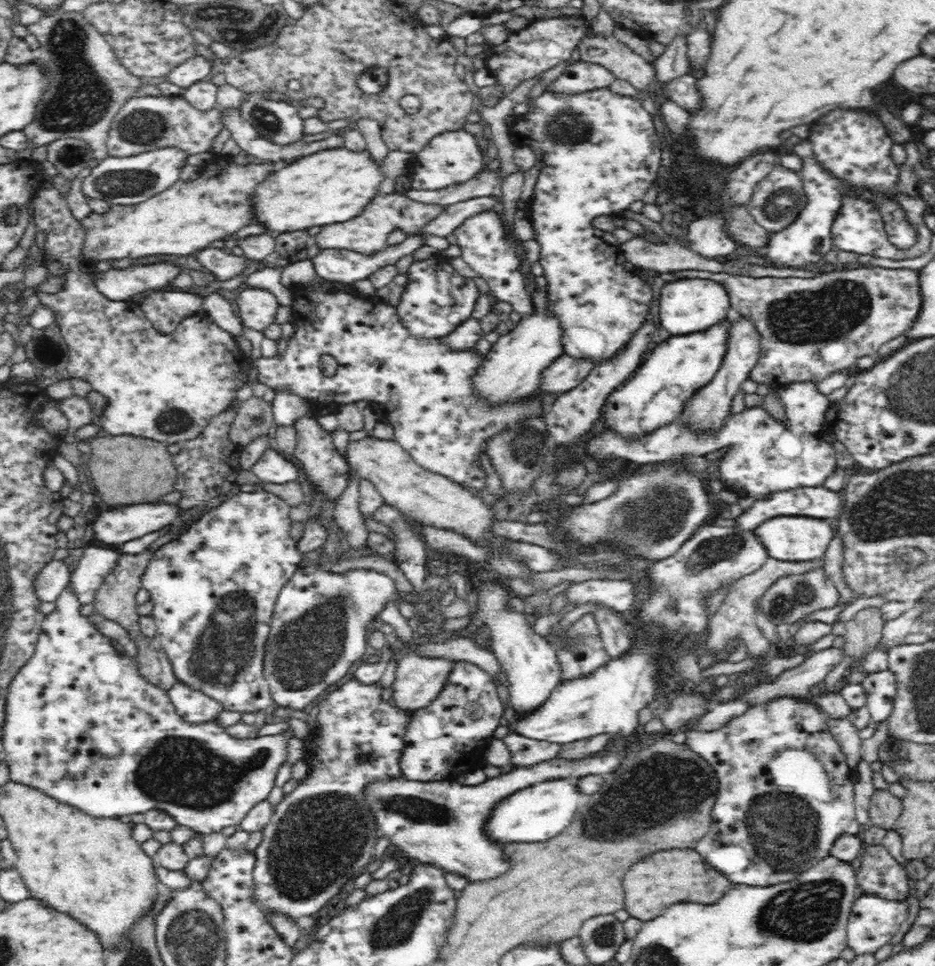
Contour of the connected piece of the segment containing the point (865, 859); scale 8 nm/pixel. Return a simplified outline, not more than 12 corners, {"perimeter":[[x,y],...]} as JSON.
{"perimeter":[[882,845],[861,850],[857,885],[884,900],[908,897],[906,868]]}

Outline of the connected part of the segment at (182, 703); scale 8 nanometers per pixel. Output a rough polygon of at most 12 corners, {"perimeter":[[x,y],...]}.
{"perimeter":[[182,681],[168,692],[187,722],[214,721],[221,702]]}

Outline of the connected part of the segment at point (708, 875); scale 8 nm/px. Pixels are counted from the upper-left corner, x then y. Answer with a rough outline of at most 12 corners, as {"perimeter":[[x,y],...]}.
{"perimeter":[[662,850],[624,878],[640,920],[734,886],[694,850]]}

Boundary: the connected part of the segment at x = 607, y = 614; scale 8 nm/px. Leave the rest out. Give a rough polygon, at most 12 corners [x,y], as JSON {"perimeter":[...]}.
{"perimeter":[[597,604],[591,615],[611,658],[628,650],[618,611]]}

